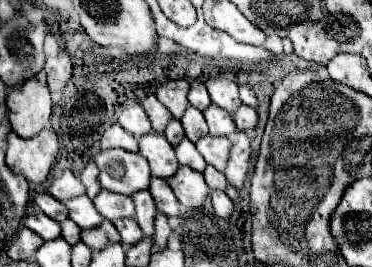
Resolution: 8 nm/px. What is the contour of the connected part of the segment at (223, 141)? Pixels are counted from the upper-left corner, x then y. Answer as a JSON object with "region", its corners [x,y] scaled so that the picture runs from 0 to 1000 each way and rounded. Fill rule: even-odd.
{"region":[[[546,509],[524,532],[535,577],[551,592],[556,614],[578,622],[583,637],[605,637],[610,592],[616,592],[616,539],[621,524],[610,509]]]}

